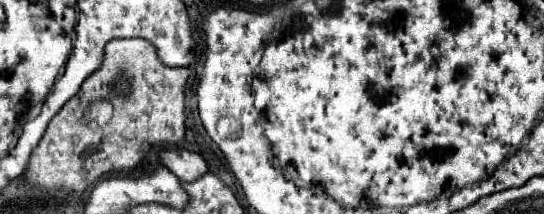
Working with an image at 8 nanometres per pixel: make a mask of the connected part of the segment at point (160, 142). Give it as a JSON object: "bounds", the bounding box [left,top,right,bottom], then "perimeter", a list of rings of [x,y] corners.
{"bounds":[25,38,189,194],"perimeter":[[[125,38],[125,40],[111,40],[107,46],[105,46],[105,60],[101,64],[99,70],[95,70],[79,88],[79,92],[59,110],[59,114],[49,122],[47,130],[45,130],[45,136],[41,138],[39,146],[35,148],[35,152],[31,154],[31,160],[29,160],[29,166],[25,170],[25,178],[29,184],[33,186],[39,186],[41,190],[45,190],[47,194],[55,194],[55,192],[75,192],[82,194],[91,187],[91,184],[97,182],[97,178],[103,178],[111,172],[129,172],[133,170],[137,164],[143,162],[145,158],[145,152],[151,150],[151,148],[159,148],[159,146],[167,146],[167,144],[177,144],[183,140],[185,136],[185,82],[189,78],[189,70],[187,68],[169,68],[165,66],[159,58],[157,58],[157,52],[155,48],[143,40],[143,38]]]}

